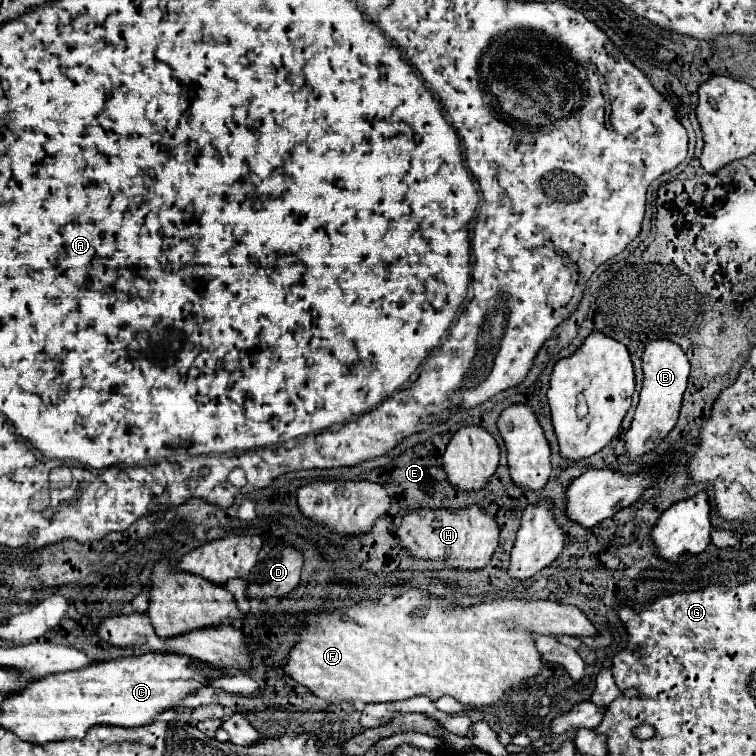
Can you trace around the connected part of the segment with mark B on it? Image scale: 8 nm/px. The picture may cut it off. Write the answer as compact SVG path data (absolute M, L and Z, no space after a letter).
M651 340L643 352L643 388L639 396L639 404L635 408L635 416L631 428L625 434L627 452L631 456L639 456L651 450L661 438L665 438L677 422L683 392L687 388L689 378L689 360L679 344L671 340Z

